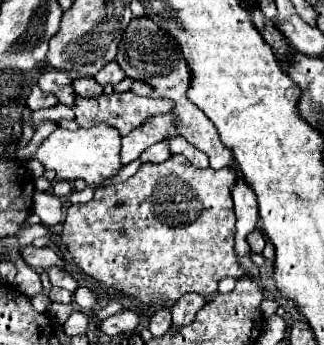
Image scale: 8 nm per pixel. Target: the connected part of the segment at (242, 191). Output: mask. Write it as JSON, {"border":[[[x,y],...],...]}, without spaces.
{"border":[[[237,171],[237,181],[231,189],[233,201],[235,201],[235,215],[237,215],[237,233],[235,233],[235,251],[241,259],[241,265],[253,275],[253,279],[259,279],[257,267],[249,259],[249,245],[247,235],[259,225],[259,213],[257,213],[257,197],[253,195],[253,189],[245,185],[243,173]]]}

